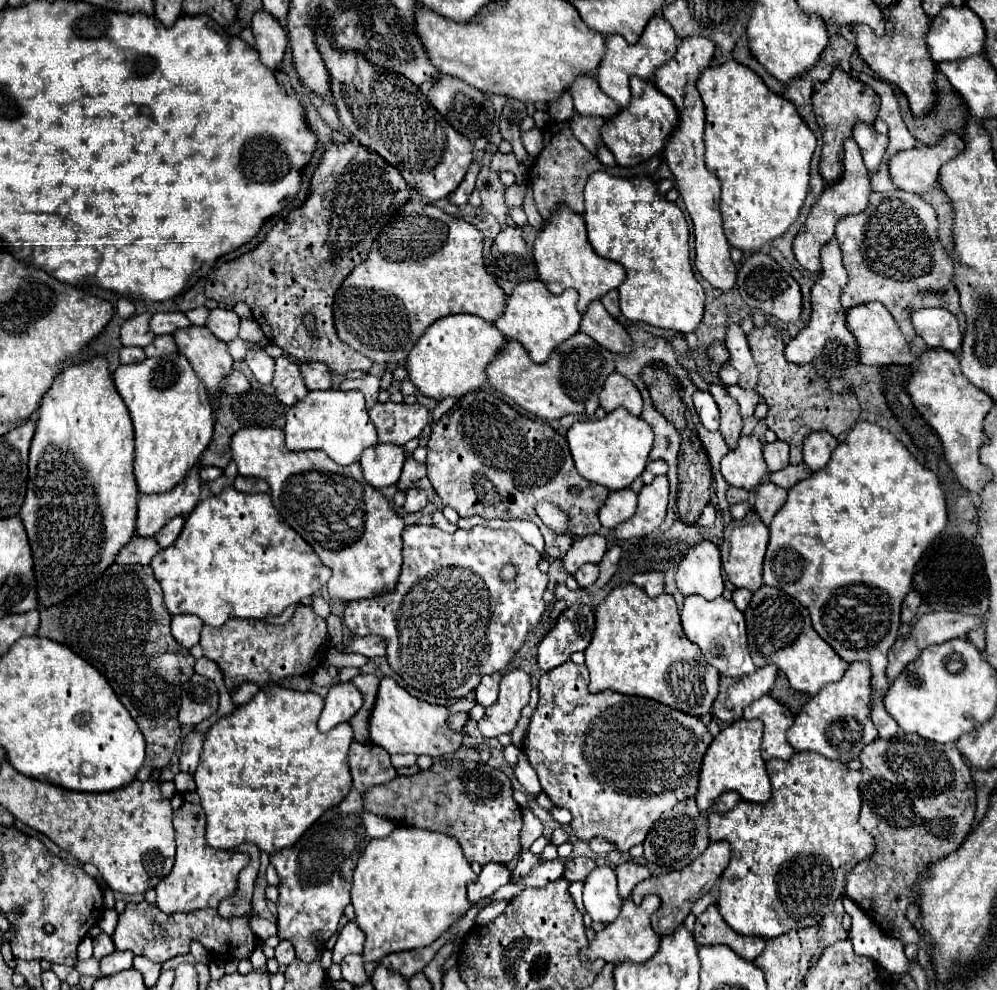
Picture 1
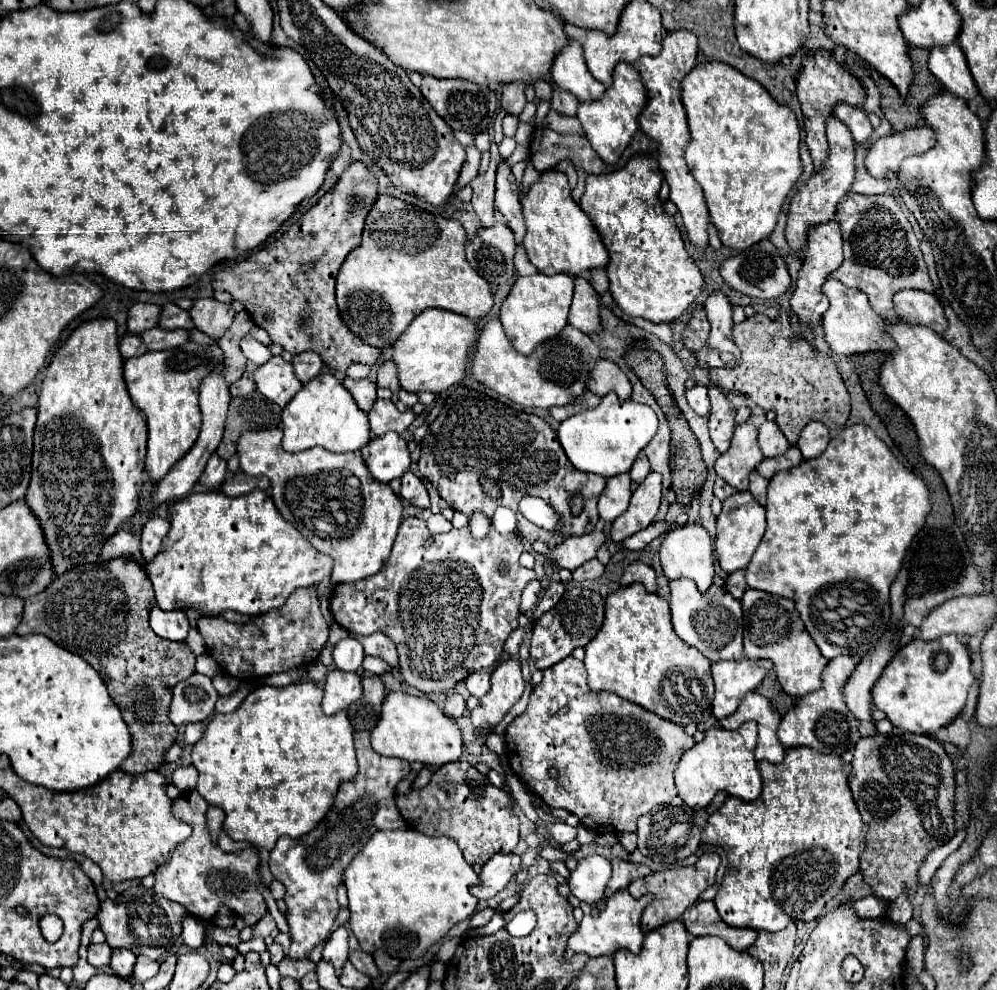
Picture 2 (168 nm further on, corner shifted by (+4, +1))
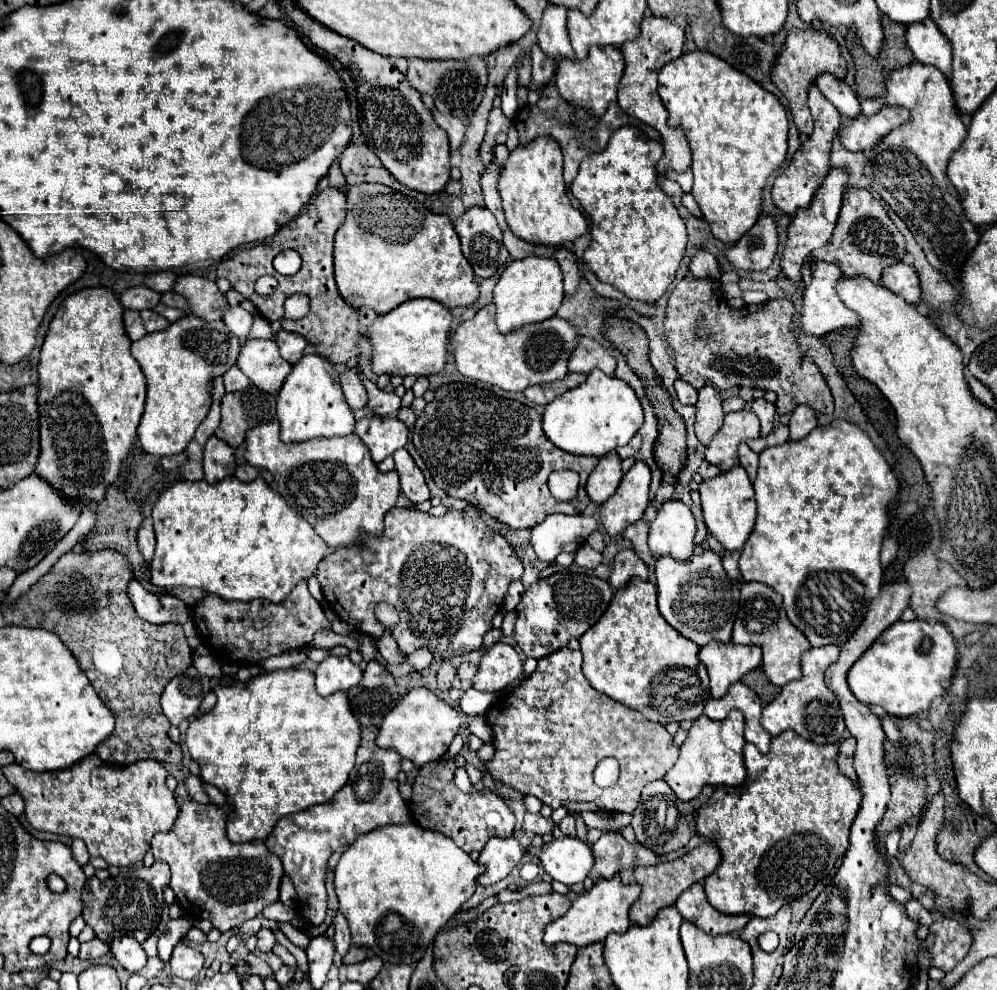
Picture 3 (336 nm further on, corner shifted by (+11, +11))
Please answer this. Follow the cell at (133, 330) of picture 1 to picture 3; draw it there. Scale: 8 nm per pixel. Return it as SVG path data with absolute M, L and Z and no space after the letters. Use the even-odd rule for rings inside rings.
M129 287L121 293L121 303L125 309L135 309L135 311L143 311L143 309L153 309L157 303L161 301L161 293L149 289L149 287Z

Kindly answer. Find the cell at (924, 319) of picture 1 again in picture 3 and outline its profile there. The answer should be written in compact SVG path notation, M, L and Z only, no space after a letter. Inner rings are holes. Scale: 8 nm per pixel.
M907 263L889 265L881 273L881 285L885 285L889 291L901 295L907 303L917 303L921 295L921 283L917 277L917 271Z

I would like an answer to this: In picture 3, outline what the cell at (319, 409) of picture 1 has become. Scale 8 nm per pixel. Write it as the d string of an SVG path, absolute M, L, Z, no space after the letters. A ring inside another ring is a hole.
M303 355L301 361L293 365L293 371L285 379L279 397L277 397L277 419L281 423L281 441L283 443L303 443L315 437L335 437L335 435L349 435L355 431L355 417L353 409L349 409L341 385L339 385L339 375L335 373L333 365L321 357L321 355Z

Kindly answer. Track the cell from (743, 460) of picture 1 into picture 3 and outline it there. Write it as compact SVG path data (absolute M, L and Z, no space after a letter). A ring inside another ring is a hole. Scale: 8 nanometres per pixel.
M741 409L727 413L723 427L717 431L717 435L713 437L713 441L705 451L705 459L717 465L721 471L729 471L731 467L739 465L737 445L757 437L759 437L759 417L753 411Z

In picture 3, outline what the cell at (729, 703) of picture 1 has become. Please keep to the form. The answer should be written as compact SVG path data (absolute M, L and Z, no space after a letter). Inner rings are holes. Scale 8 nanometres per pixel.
M733 641L729 643L709 643L701 647L699 661L707 667L711 679L711 695L715 699L723 697L731 683L743 679L761 663L759 647L743 647Z

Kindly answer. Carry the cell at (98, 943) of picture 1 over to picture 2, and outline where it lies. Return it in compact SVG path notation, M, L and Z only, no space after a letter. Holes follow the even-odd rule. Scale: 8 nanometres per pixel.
M106 943L88 945L88 963L94 965L94 967L108 965L110 963L110 955L112 955L112 949Z

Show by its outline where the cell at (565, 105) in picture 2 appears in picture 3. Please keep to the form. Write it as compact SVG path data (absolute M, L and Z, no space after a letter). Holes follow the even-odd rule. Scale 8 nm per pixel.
M535 43L531 47L531 59L533 59L533 79L531 79L531 89L543 87L545 83L549 83L555 75L555 61L549 61L549 57L543 55L541 47Z

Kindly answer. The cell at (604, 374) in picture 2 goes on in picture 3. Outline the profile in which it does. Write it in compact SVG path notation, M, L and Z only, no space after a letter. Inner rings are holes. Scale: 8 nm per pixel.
M579 335L577 337L577 349L573 351L573 357L569 357L569 371L589 373L595 367L601 369L603 373L613 375L615 357L603 345L599 345L595 339Z

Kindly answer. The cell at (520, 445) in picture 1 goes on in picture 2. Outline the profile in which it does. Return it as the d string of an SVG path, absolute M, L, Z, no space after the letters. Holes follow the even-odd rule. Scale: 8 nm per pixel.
M460 385L456 387L440 415L436 417L436 421L428 427L428 433L426 437L422 439L422 457L418 461L418 471L420 475L424 477L424 481L428 481L436 491L438 495L454 509L454 511L460 511L468 517L472 517L476 511L482 511L484 515L492 517L496 507L504 505L504 507L510 507L516 517L518 517L518 529L522 533L522 537L528 541L528 543L534 543L534 541L544 541L548 543L548 547L558 547L566 537L572 537L572 535L586 535L590 531L594 531L596 527L596 521L598 521L598 511L596 511L596 505L598 505L598 497L600 493L604 491L606 487L606 479L602 479L600 475L592 475L592 473L582 473L578 471L566 457L556 433L552 431L552 427L536 417L536 415L530 415L530 413L524 413L524 411L516 411L508 405L504 405L502 401L494 399L494 397L488 397L472 387L466 387L466 385ZM536 455L546 455L544 459L544 465L542 465L542 471L546 469L548 471L548 477L546 473L530 473L530 469L526 469L526 461L534 461ZM524 495L536 495L536 497L542 497L546 499L552 507L558 509L558 513L564 517L564 525L562 525L562 531L560 531L560 537L556 541L548 541L548 531L536 527L534 523L530 523L528 519L524 519L520 515L520 509L518 509L518 501L524 497ZM574 495L580 495L582 501L584 501L584 507L582 507L582 513L580 515L572 515L570 513L570 505L572 505L572 497Z

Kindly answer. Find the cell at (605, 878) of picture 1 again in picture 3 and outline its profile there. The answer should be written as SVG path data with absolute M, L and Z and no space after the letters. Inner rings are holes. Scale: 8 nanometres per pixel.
M575 837L545 843L537 849L537 859L555 881L561 881L569 887L579 885L593 867L591 847Z

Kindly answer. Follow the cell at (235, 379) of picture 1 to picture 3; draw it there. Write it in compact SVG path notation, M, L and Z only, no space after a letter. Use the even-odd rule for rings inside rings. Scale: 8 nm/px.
M233 365L223 375L223 383L225 383L225 391L227 393L235 393L235 391L243 391L249 385L249 379L247 379L247 375L237 365Z

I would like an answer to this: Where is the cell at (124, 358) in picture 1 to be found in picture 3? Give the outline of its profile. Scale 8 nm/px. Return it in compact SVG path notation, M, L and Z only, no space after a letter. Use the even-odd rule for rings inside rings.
M133 309L125 311L125 329L127 329L127 335L129 335L131 341L137 341L147 333L145 327L143 327L141 315L137 311L133 311Z

